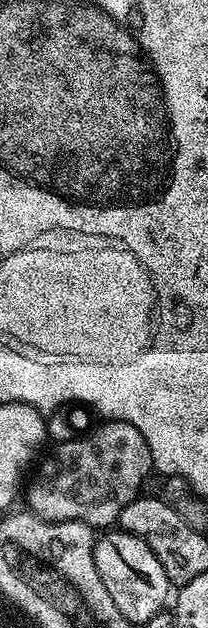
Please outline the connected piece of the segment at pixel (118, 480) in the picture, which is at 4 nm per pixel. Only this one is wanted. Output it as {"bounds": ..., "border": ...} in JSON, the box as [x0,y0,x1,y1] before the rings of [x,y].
{"bounds":[24,419,154,531],"border":[[[106,419],[98,424],[82,437],[57,442],[54,450],[41,458],[38,474],[24,489],[29,512],[41,521],[79,521],[102,531],[113,526],[120,511],[143,492],[142,484],[154,469],[144,435],[127,421]]]}

